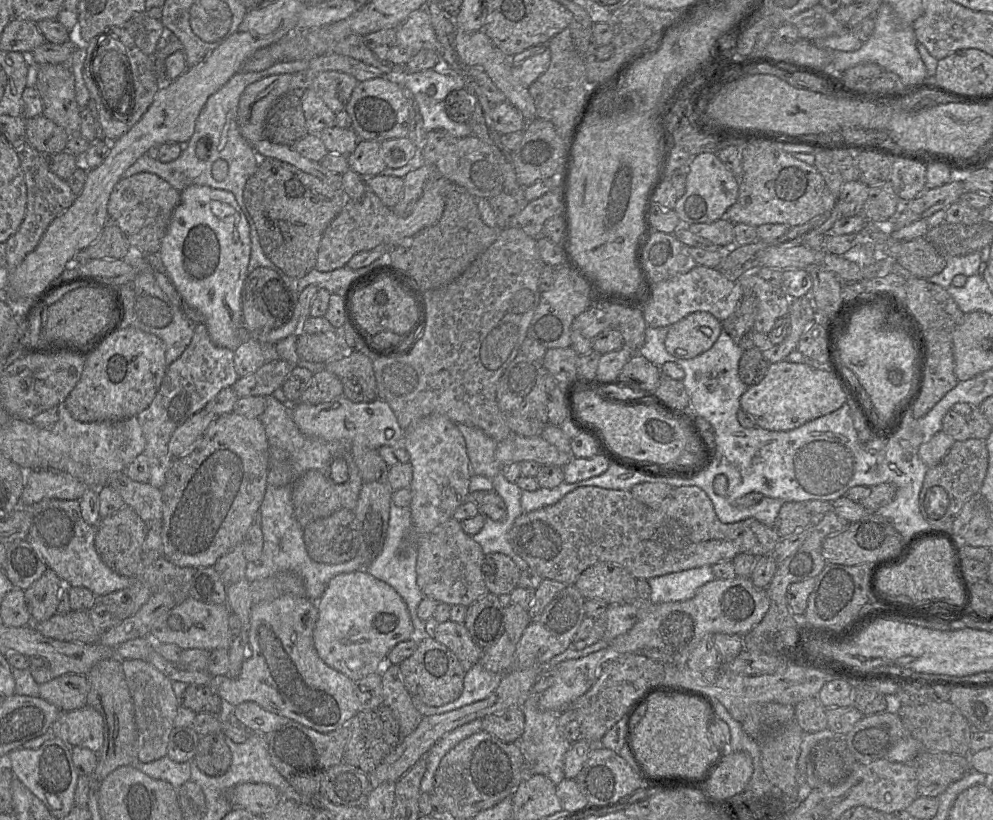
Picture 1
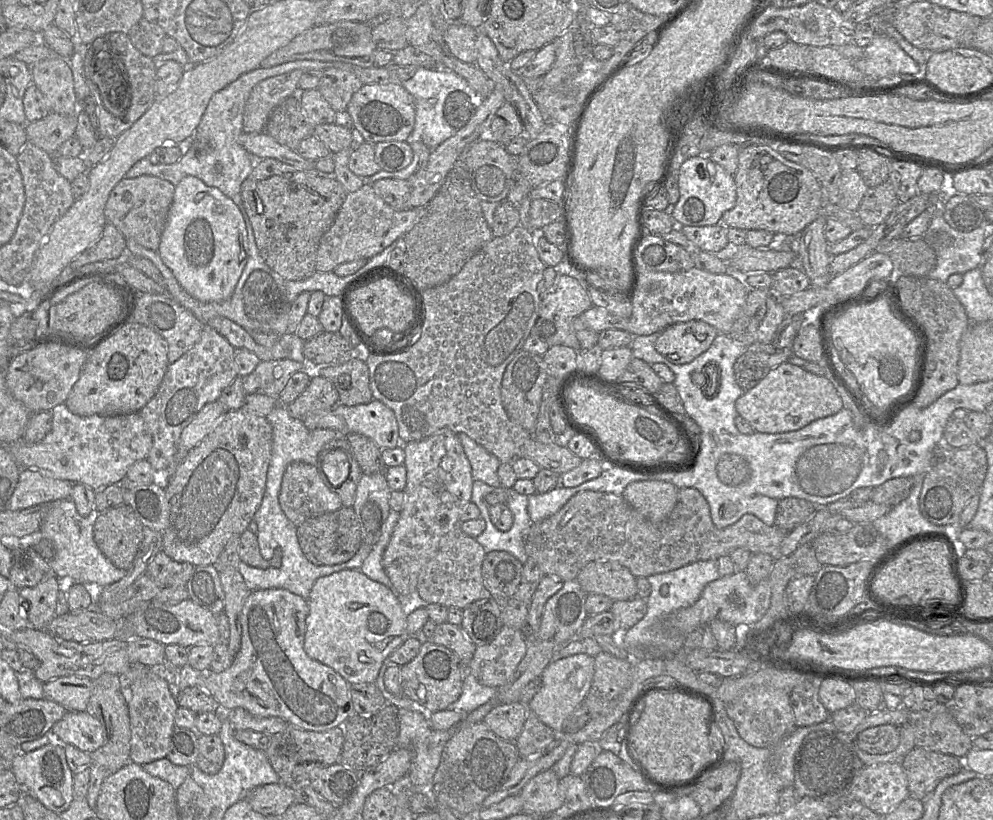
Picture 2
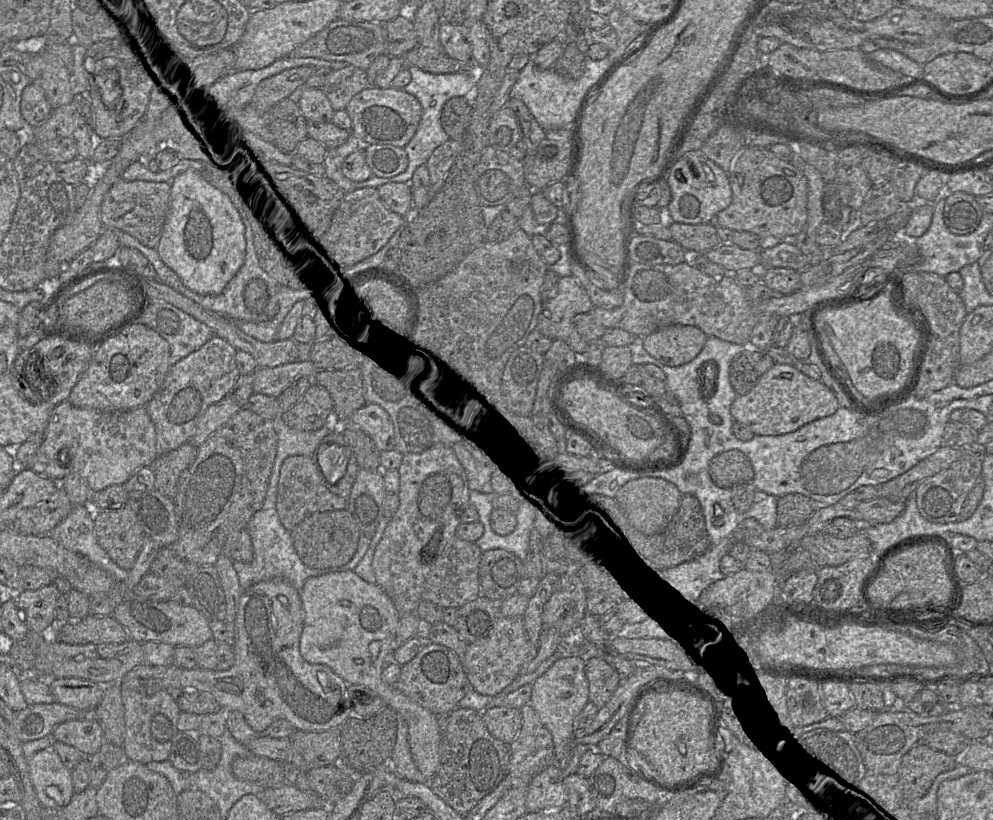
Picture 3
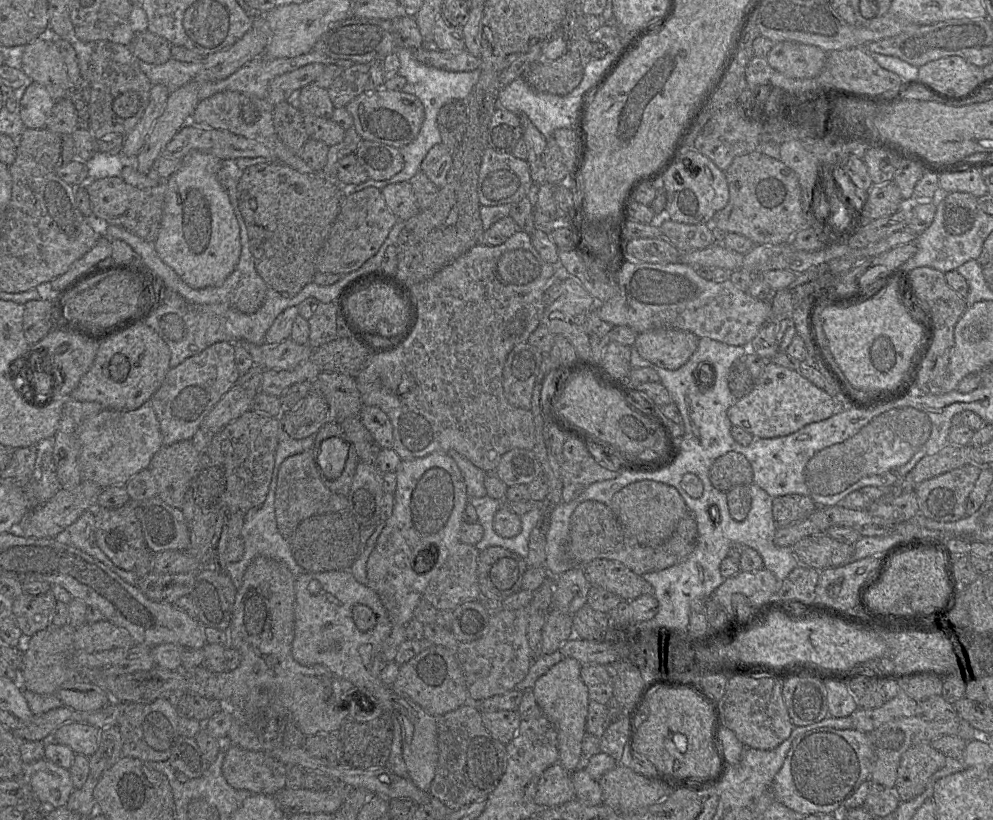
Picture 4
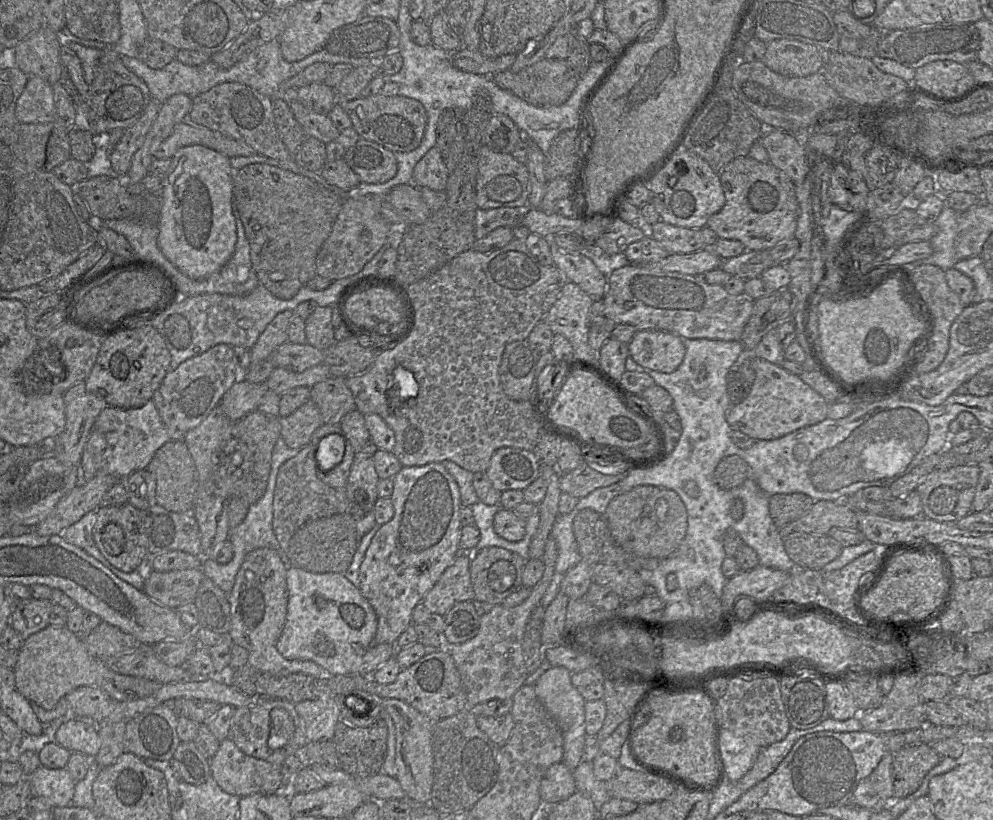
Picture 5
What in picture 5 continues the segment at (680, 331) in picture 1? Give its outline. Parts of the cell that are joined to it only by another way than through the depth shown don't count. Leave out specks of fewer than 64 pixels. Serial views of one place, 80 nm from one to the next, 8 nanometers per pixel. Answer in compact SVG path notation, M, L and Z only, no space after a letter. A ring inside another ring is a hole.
M638 330L628 343L628 351L640 366L669 374L681 365L686 349L678 335L661 330Z

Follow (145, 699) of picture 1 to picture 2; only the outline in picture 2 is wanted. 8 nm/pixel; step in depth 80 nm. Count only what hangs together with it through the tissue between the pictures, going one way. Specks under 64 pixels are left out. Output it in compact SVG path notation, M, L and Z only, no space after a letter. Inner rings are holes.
M132 664L119 675L121 692L129 709L130 761L141 766L167 758L171 736L176 727L175 715L179 708L170 692L169 683L154 673L151 667Z

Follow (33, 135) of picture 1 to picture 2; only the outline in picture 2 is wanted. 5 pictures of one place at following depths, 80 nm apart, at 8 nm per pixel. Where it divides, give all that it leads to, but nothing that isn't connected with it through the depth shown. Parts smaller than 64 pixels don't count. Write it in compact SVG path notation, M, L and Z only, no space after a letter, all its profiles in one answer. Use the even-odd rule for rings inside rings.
M55 112L25 124L28 141L49 155L55 155L60 145L74 136L75 129L76 116L66 116Z

